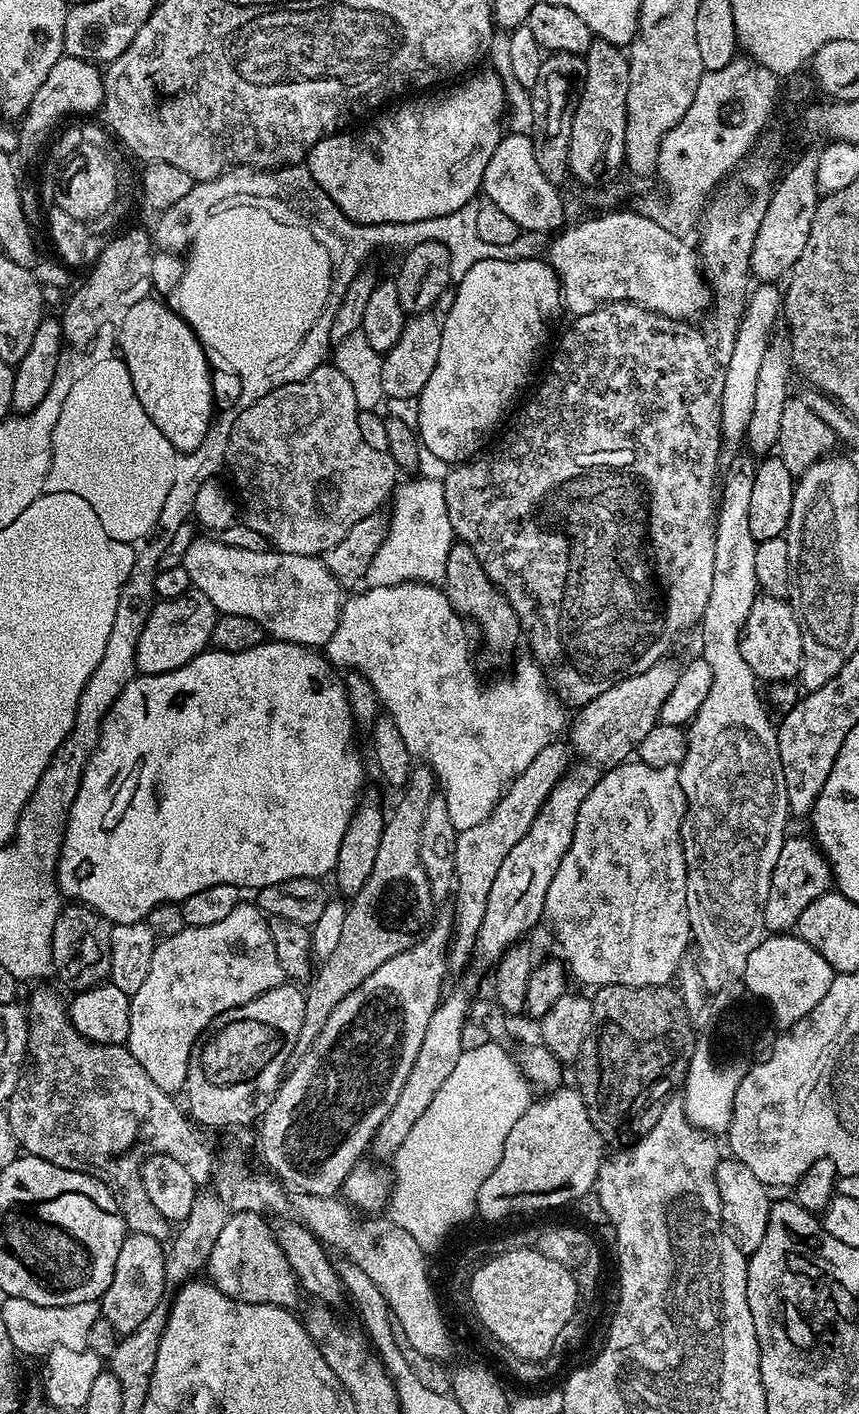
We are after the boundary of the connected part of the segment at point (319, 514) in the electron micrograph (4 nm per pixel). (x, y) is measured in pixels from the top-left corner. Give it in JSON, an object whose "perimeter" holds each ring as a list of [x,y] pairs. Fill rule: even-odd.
{"perimeter":[[[325,362],[319,364],[305,380],[290,382],[286,386],[278,386],[262,398],[254,400],[250,406],[246,406],[246,410],[242,410],[242,414],[238,414],[234,426],[230,429],[230,438],[226,442],[226,452],[228,456],[232,455],[232,460],[236,463],[237,486],[242,491],[249,492],[256,499],[256,504],[248,504],[245,508],[243,505],[242,520],[251,530],[256,530],[264,536],[275,551],[317,558],[323,557],[324,552],[338,546],[338,542],[346,538],[346,534],[349,534],[358,522],[367,516],[379,513],[382,509],[380,507],[384,503],[386,503],[385,505],[389,503],[390,497],[398,485],[398,478],[396,478],[398,466],[389,452],[373,450],[367,442],[362,442],[362,433],[358,427],[360,413],[361,408],[355,400],[354,386],[350,384],[349,378],[346,378],[334,363]]]}

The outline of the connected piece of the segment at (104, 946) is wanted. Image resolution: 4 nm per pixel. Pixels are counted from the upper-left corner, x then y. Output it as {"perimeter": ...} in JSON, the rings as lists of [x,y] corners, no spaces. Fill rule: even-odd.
{"perimeter":[[[68,906],[61,911],[52,931],[52,970],[73,993],[103,985],[110,977],[110,938],[113,925],[90,908]]]}

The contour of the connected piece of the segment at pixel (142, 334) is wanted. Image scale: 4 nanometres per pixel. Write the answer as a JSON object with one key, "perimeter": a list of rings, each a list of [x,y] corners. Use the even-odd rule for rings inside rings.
{"perimeter":[[[153,297],[138,298],[128,306],[121,317],[120,346],[122,359],[132,375],[135,376],[136,388],[143,400],[147,413],[151,415],[163,433],[181,455],[196,451],[210,435],[212,426],[211,409],[208,397],[208,376],[204,369],[204,360],[197,347],[197,341],[191,336],[189,324],[175,309],[170,310],[166,305],[152,300]]]}

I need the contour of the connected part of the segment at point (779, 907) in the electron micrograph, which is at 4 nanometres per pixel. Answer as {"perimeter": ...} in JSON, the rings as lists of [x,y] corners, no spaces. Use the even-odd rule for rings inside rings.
{"perimeter":[[[796,836],[785,839],[782,850],[778,854],[778,862],[774,862],[774,874],[770,878],[770,894],[766,894],[766,910],[764,911],[764,930],[768,934],[788,934],[795,929],[802,918],[806,906],[818,899],[823,892],[833,887],[834,877],[828,857],[814,846],[811,839],[803,840]]]}

